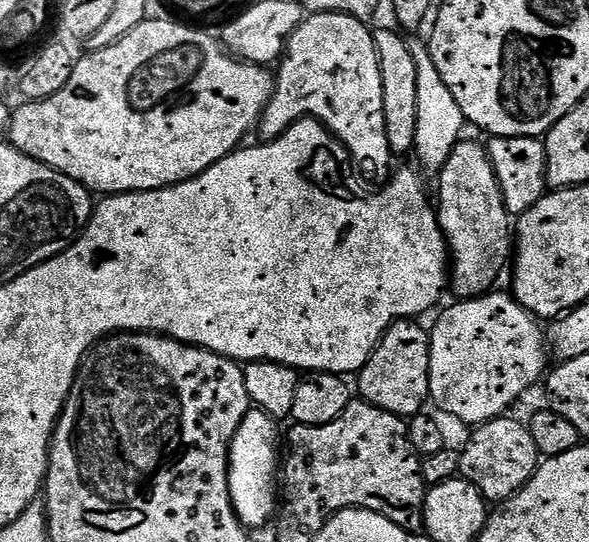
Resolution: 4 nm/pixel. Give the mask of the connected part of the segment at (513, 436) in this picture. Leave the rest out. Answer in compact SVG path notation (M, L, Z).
M513 416L492 418L472 431L473 434L460 451L460 477L470 482L485 497L486 503L501 504L518 494L537 470L539 455L535 448L535 440L531 440L531 432L524 421L516 422Z

